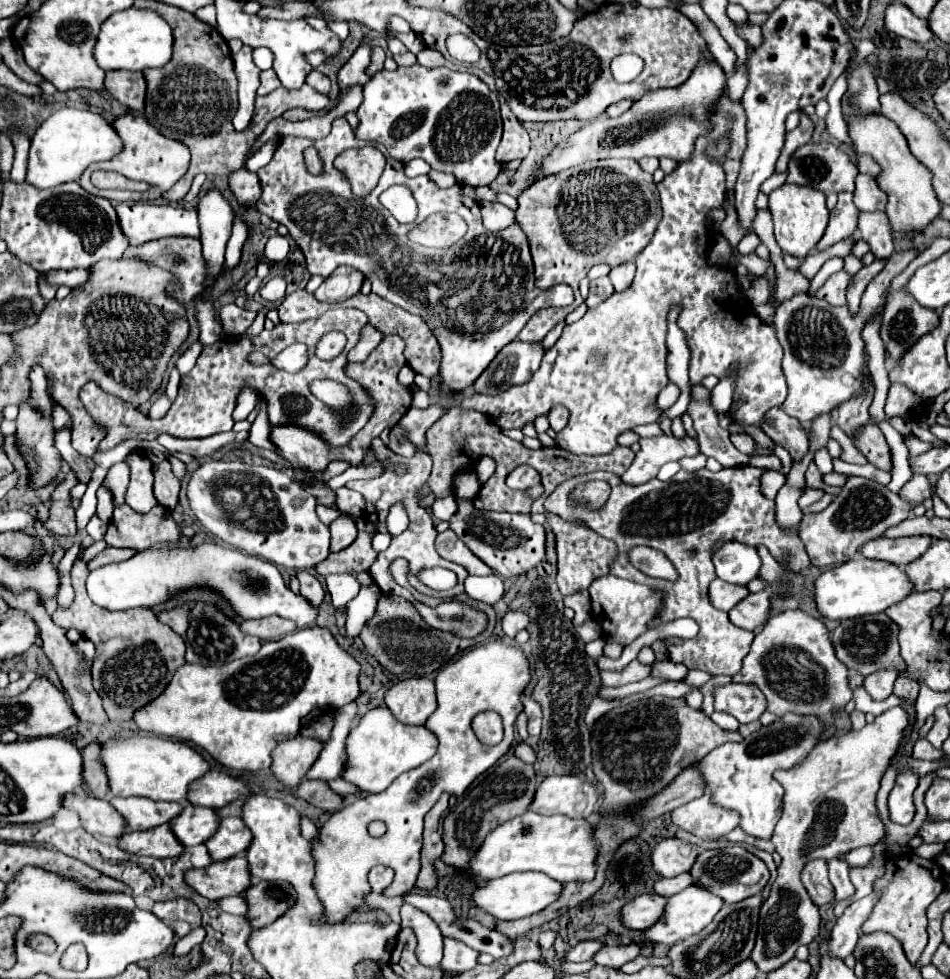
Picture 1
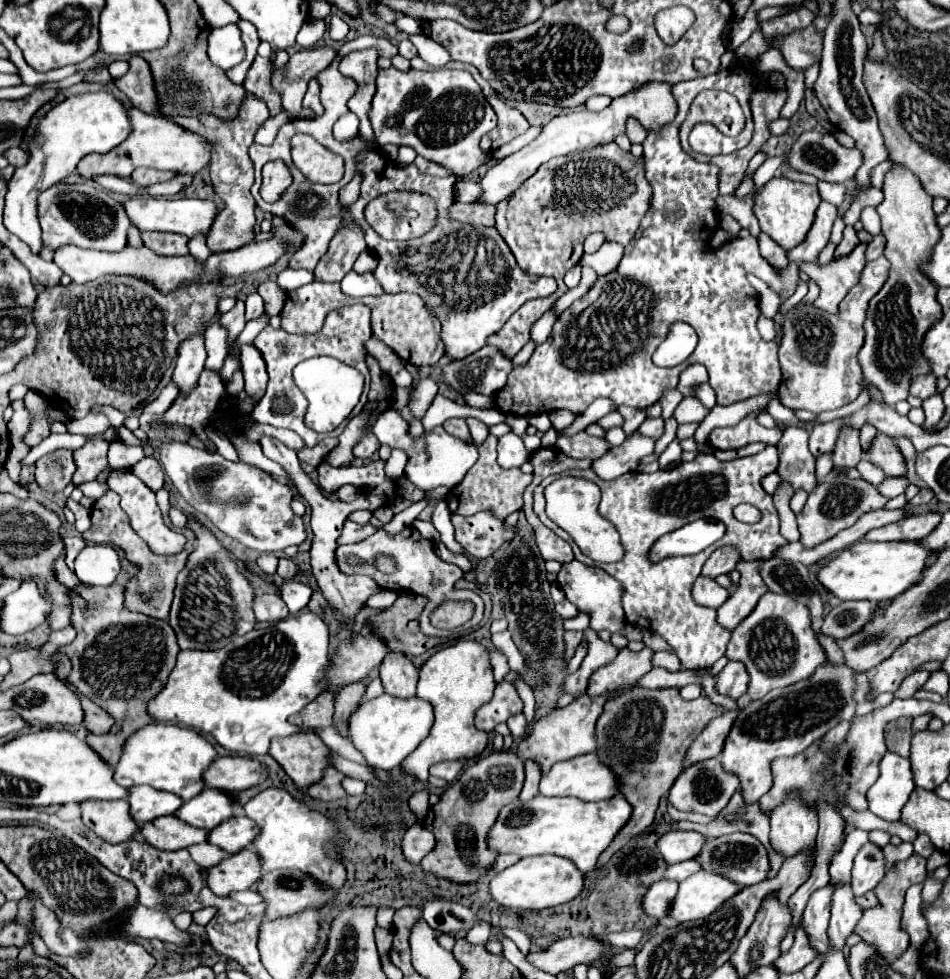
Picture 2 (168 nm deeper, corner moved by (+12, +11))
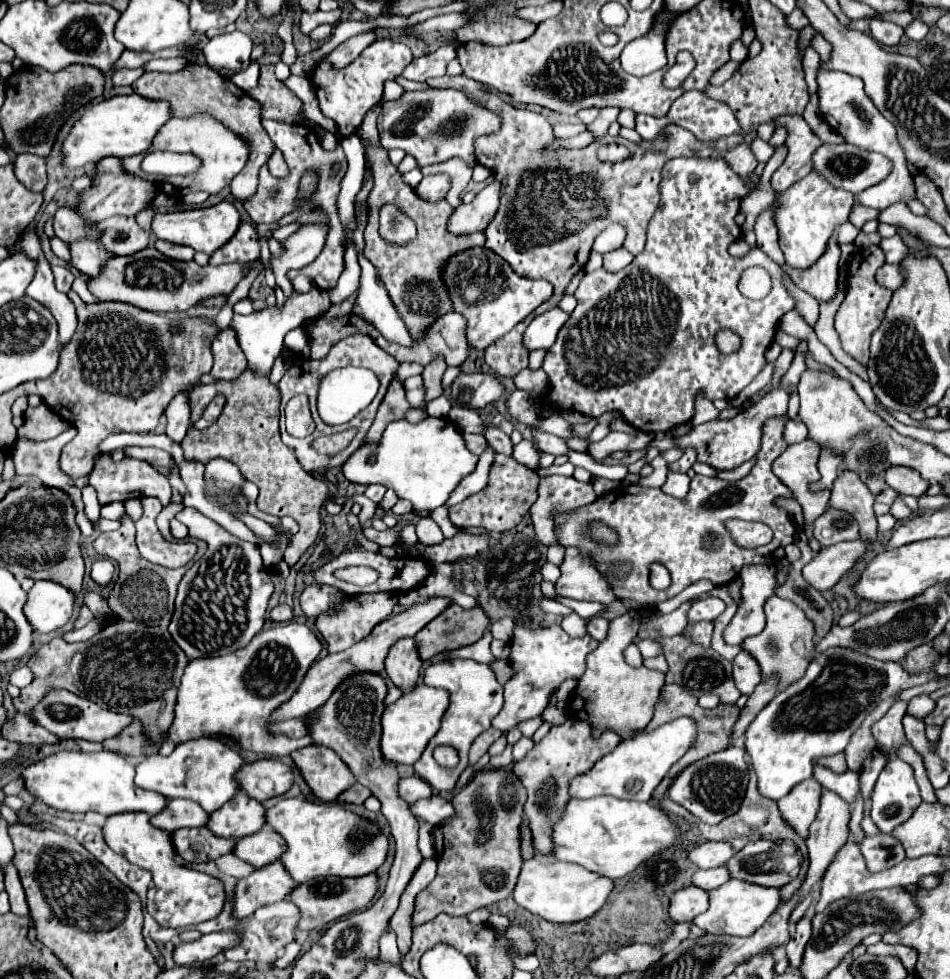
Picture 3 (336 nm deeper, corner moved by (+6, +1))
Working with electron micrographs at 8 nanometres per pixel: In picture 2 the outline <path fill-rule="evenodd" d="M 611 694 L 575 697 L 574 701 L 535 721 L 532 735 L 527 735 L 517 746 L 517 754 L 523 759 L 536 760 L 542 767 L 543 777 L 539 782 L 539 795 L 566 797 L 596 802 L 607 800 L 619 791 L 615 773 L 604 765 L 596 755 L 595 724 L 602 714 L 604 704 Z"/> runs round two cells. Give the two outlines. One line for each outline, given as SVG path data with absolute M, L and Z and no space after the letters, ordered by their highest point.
M589 693L575 697L574 701L535 721L532 735L527 735L517 746L517 754L523 759L536 760L547 774L555 762L570 760L583 754L595 753L595 724L602 714L604 704L611 700L611 694L589 696Z
M596 753L583 754L570 760L555 762L547 774L543 775L538 789L539 795L542 796L572 796L586 802L607 800L613 798L619 791L615 773L612 773L611 768L608 768L608 765L604 765L603 761L599 760Z

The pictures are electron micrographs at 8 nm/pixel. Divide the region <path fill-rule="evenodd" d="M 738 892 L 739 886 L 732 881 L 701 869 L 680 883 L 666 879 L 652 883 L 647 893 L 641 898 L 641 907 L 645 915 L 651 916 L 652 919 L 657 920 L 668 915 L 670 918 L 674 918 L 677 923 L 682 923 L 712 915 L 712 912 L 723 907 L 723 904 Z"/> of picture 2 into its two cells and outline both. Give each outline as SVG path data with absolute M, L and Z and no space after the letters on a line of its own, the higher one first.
M702 869L679 883L667 915L677 923L712 915L739 892L739 886L718 874Z
M662 879L652 883L647 893L641 898L641 907L645 915L652 919L661 919L667 916L672 899L675 899L679 883Z

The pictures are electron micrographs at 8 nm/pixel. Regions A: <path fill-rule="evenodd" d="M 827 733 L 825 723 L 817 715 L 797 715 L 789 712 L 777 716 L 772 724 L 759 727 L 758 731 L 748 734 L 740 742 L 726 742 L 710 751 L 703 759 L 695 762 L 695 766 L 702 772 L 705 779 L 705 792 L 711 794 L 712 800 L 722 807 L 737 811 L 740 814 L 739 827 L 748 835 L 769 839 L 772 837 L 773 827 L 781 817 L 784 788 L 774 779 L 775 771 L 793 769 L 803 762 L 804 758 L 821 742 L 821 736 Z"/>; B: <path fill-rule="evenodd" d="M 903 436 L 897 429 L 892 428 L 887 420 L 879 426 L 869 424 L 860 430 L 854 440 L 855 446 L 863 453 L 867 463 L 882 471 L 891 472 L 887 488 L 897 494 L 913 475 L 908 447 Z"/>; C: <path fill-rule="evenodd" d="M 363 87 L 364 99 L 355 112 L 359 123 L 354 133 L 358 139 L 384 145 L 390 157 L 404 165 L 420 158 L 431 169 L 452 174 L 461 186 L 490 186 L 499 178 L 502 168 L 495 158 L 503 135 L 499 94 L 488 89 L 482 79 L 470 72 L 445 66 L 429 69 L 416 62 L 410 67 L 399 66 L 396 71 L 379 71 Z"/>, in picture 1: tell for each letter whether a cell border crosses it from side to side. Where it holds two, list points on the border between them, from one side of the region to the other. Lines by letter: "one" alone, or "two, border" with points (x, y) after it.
A: one
B: two, border (879, 426), (878, 428), (885, 436), (887, 445), (890, 448), (891, 471)
C: one

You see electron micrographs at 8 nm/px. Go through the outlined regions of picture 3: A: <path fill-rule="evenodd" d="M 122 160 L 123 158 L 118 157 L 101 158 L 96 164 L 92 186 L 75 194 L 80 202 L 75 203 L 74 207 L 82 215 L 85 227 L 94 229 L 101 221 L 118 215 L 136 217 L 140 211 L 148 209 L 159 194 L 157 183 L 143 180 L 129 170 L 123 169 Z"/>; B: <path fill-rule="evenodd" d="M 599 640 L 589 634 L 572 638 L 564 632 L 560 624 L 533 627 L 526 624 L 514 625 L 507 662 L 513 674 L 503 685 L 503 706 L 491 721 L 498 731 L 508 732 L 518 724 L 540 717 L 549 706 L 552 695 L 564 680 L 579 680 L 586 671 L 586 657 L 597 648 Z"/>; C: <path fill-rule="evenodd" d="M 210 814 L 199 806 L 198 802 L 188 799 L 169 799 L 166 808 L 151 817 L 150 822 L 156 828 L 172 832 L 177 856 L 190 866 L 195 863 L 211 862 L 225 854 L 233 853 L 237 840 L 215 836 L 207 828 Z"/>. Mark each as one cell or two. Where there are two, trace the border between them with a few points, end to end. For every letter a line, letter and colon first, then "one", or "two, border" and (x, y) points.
A: one
B: one
C: two, border (206, 826), (179, 827), (172, 833)

